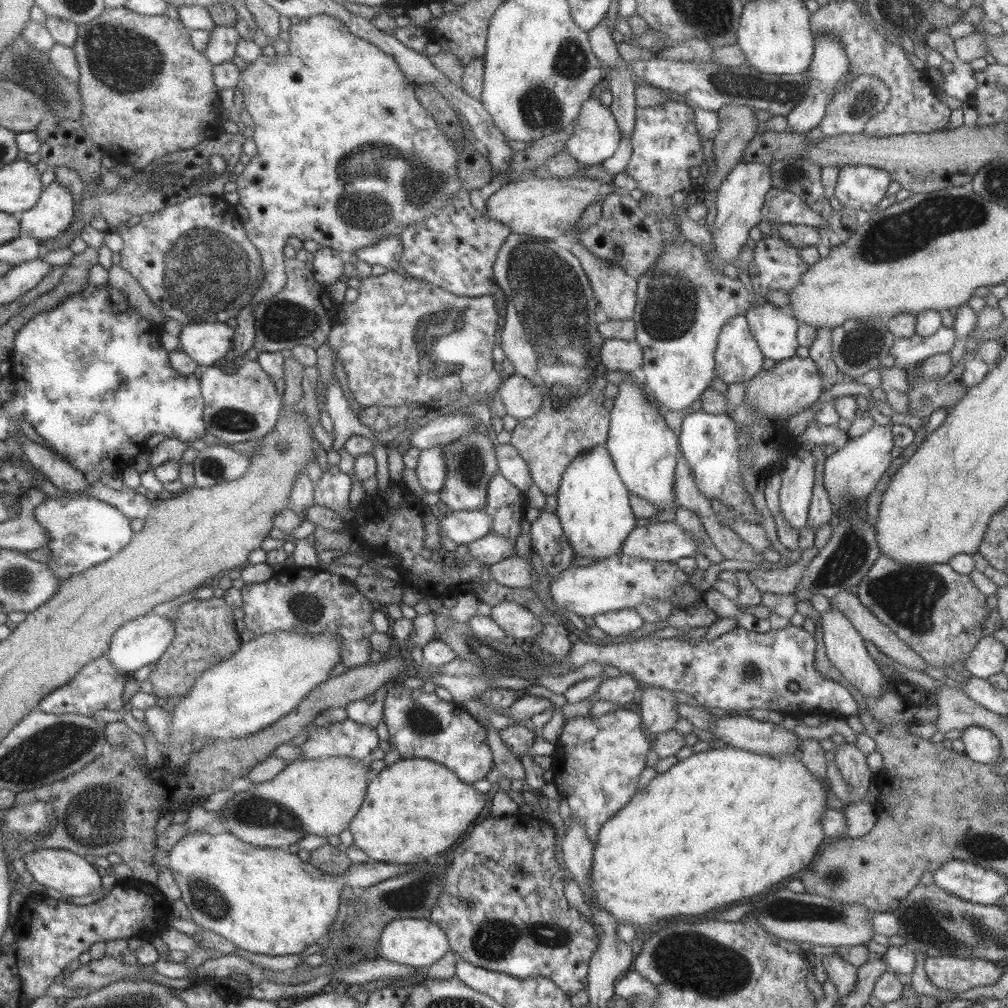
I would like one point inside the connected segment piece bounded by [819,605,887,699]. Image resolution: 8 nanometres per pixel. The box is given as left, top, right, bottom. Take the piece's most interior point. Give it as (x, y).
(844, 648)

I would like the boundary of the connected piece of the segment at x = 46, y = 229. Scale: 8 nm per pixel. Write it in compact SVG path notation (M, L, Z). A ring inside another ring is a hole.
M52 182L44 187L38 203L18 216L21 232L36 241L57 238L70 226L74 218L73 199L63 188Z

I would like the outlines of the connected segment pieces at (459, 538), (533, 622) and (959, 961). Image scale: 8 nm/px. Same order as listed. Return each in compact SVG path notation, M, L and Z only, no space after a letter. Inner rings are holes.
M483 508L479 510L451 511L438 520L443 535L457 546L469 545L485 537L492 527L492 516Z
M499 602L491 607L491 620L501 627L507 637L531 642L540 635L542 625L537 616L517 602Z
M927 956L924 960L924 971L931 984L953 993L963 992L974 986L993 984L1005 969L982 958Z

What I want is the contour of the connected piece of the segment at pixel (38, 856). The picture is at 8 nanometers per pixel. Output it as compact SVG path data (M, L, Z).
M37 848L22 856L25 870L31 878L44 887L53 888L65 896L87 896L96 893L101 888L100 877L94 865L83 859L83 856L73 854L70 850Z

